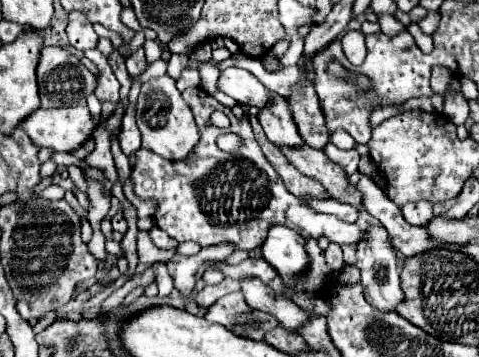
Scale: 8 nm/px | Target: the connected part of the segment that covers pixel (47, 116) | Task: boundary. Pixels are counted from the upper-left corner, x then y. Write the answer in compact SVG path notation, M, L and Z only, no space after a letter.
M87 107L81 109L35 109L33 113L29 113L25 117L25 121L21 121L21 129L31 137L33 145L47 147L53 151L73 151L75 147L79 147L87 137L93 135L93 121L91 121L91 113Z

